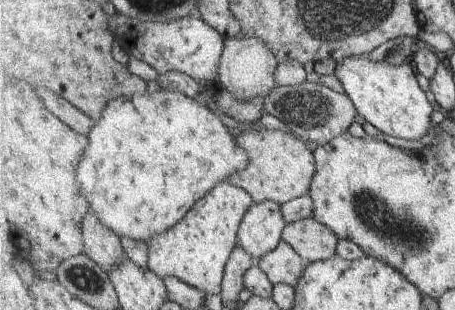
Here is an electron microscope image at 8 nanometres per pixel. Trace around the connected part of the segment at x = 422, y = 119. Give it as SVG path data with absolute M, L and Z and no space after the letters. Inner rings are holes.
M370 54L353 55L336 65L335 74L349 98L353 99L358 114L379 131L423 143L432 134L431 114L437 105L429 102L408 61L396 65L387 61L374 61Z

